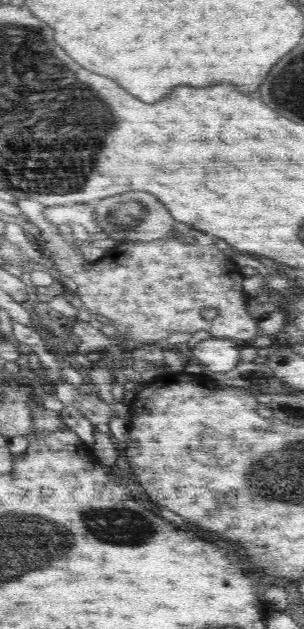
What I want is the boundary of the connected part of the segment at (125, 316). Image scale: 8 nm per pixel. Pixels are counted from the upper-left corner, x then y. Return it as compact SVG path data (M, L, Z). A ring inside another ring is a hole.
M32 198L19 199L16 204L20 212L39 227L40 243L61 276L78 286L83 306L92 315L109 318L109 324L131 348L136 344L166 341L177 332L193 334L199 330L209 332L211 338L229 338L235 342L252 341L256 337L257 318L245 307L249 295L243 290L244 276L233 272L233 260L225 258L225 252L221 254L221 250L215 248L215 240L209 234L175 221L167 236L151 243L120 242L103 257L91 262L91 268L85 269L83 256L77 255L61 237L60 228L43 216L43 204ZM185 236L193 236L195 242L183 244L181 238ZM205 308L215 308L217 316L205 320L201 314Z

